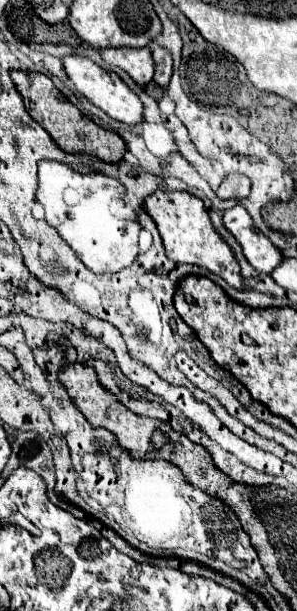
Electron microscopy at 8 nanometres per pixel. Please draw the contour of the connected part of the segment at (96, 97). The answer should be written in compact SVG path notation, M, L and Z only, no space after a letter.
M65 55L61 61L63 61L63 69L65 69L69 81L95 107L103 109L115 121L121 121L121 123L127 123L127 125L135 125L135 123L143 121L143 103L141 103L141 99L127 87L127 83L117 73L109 73L109 71L101 69L95 61L87 59L87 57L81 57L81 55Z

